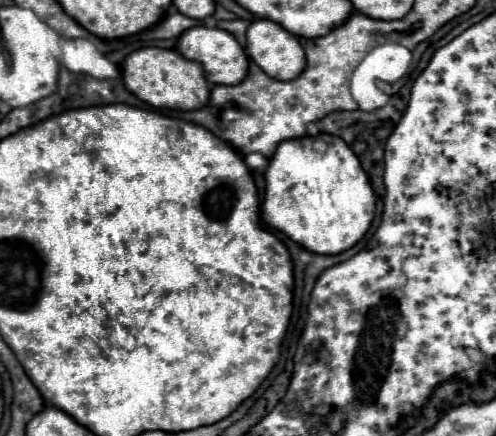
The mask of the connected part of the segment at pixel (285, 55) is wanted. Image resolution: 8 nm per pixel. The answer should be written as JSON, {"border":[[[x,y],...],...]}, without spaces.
{"border":[[[254,20],[246,32],[248,56],[272,78],[292,80],[304,70],[304,50],[294,34],[272,20]]]}

